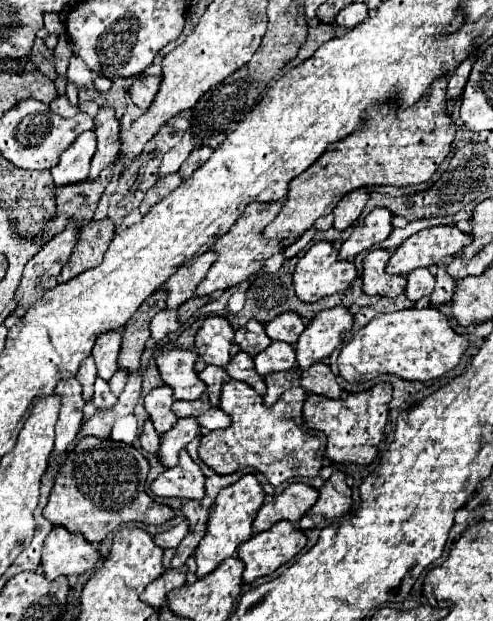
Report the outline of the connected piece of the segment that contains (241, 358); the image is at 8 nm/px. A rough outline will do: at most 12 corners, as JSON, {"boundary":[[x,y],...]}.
{"boundary":[[239,351],[227,365],[231,379],[265,395],[263,377],[253,357]]}

